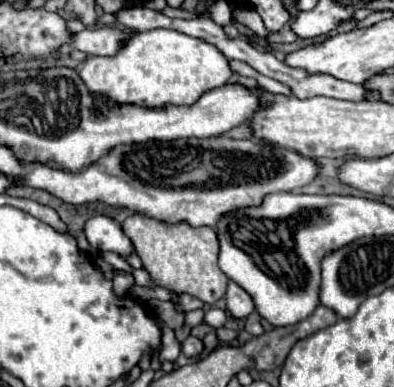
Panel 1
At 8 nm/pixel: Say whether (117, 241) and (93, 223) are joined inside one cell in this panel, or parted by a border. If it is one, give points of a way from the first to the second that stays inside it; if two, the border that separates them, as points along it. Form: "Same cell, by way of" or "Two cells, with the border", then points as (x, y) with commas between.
Same cell, by way of (112, 229)

